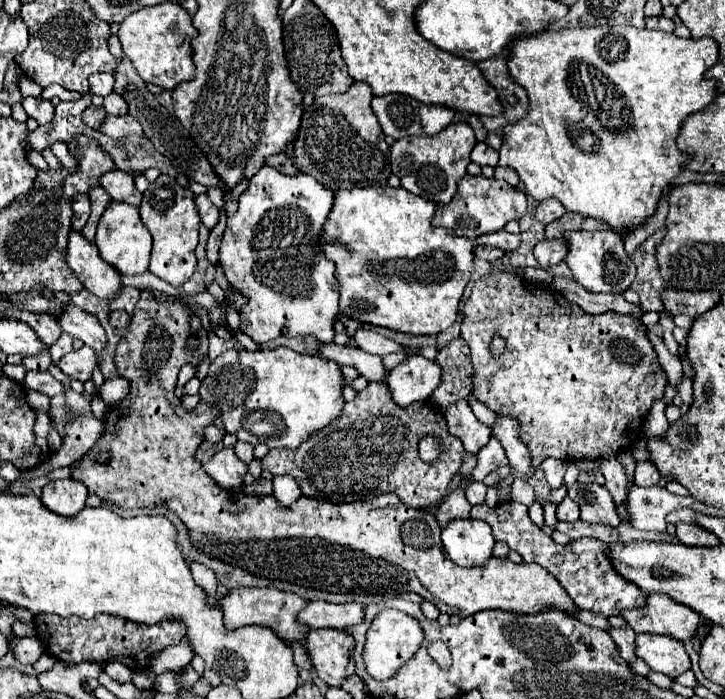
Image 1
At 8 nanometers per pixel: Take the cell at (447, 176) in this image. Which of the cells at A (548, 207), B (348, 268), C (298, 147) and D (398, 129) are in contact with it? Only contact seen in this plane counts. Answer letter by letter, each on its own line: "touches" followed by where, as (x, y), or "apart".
A: apart
B: touches (419, 195)
C: touches (389, 160)
D: touches (424, 135)

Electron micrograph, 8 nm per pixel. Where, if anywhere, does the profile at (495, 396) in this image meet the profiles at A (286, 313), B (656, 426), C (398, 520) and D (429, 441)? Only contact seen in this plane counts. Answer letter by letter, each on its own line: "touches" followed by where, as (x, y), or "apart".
A: apart
B: touches (648, 413)
C: apart
D: apart

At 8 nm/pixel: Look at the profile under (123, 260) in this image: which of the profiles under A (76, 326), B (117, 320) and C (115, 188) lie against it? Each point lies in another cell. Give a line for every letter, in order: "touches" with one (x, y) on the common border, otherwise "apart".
A: apart
B: apart
C: touches (126, 203)

